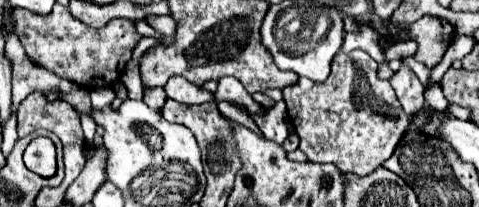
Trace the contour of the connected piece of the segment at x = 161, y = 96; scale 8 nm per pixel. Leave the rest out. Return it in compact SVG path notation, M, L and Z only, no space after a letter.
M143 88L143 102L155 110L161 110L167 100L167 94L163 88Z

